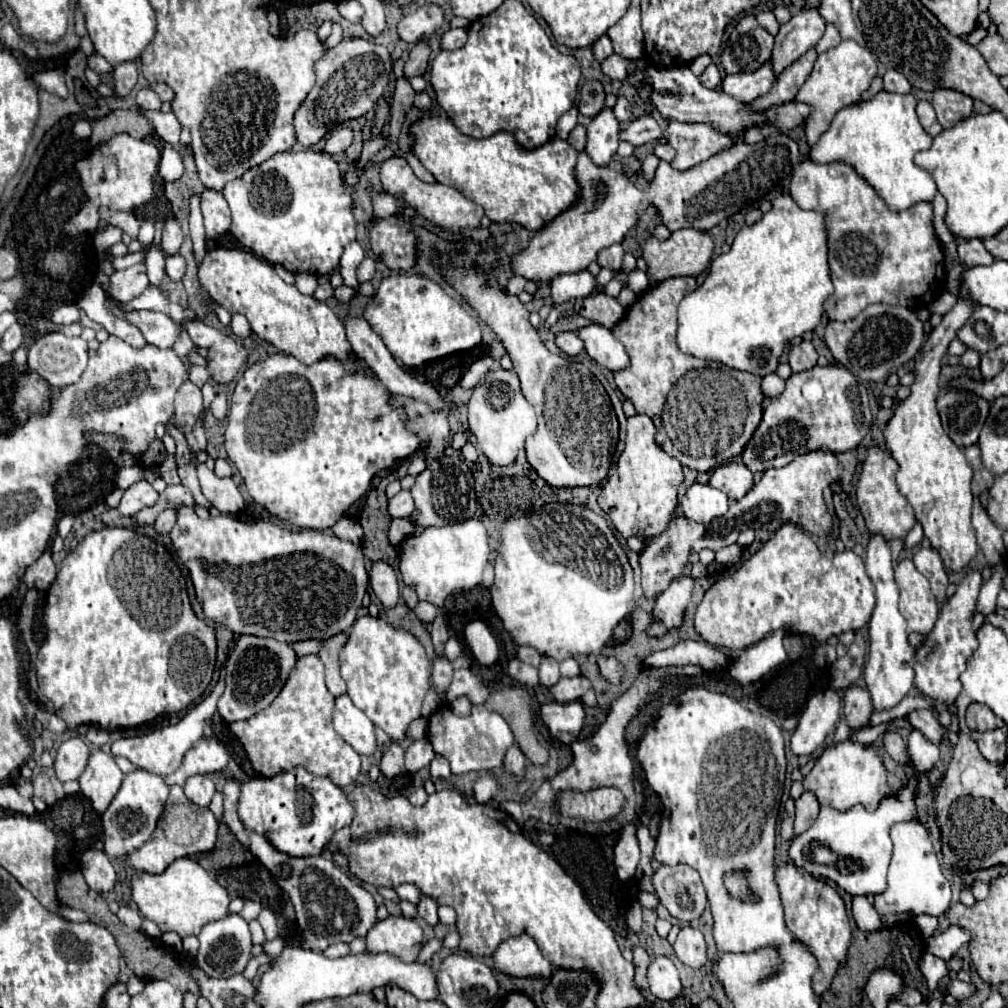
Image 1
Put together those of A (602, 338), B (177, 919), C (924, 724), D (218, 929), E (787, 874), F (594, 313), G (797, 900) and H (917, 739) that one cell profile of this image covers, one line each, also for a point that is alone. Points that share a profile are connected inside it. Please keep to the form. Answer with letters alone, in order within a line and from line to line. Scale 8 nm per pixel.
A
B
C
D
E G
F
H

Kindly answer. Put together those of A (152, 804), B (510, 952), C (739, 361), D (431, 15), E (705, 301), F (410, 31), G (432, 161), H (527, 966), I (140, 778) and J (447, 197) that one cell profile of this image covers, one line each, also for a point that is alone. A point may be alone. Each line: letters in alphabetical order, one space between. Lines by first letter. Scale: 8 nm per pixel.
A I
B H
C E
D F
G
J

